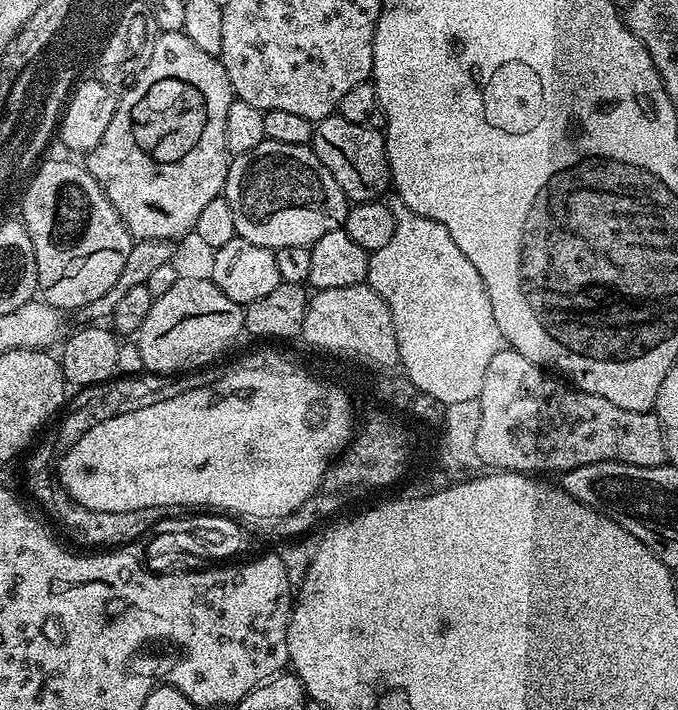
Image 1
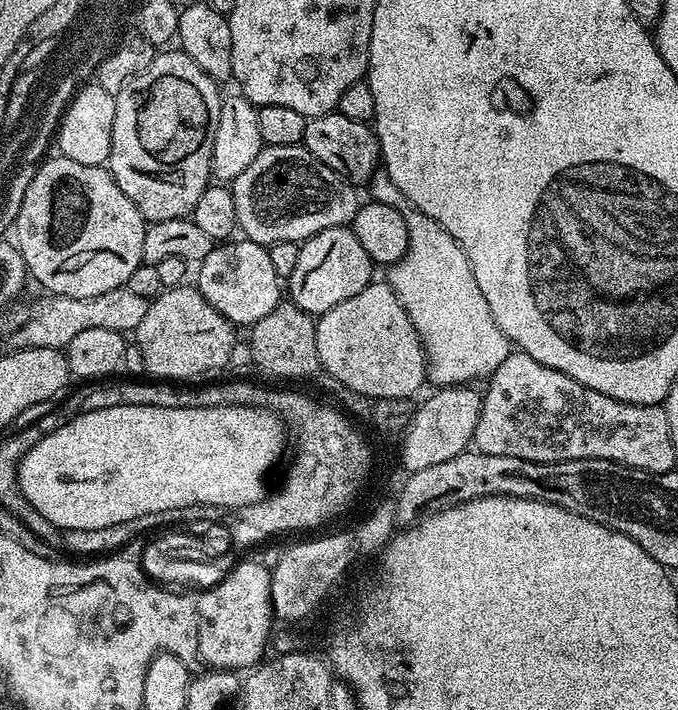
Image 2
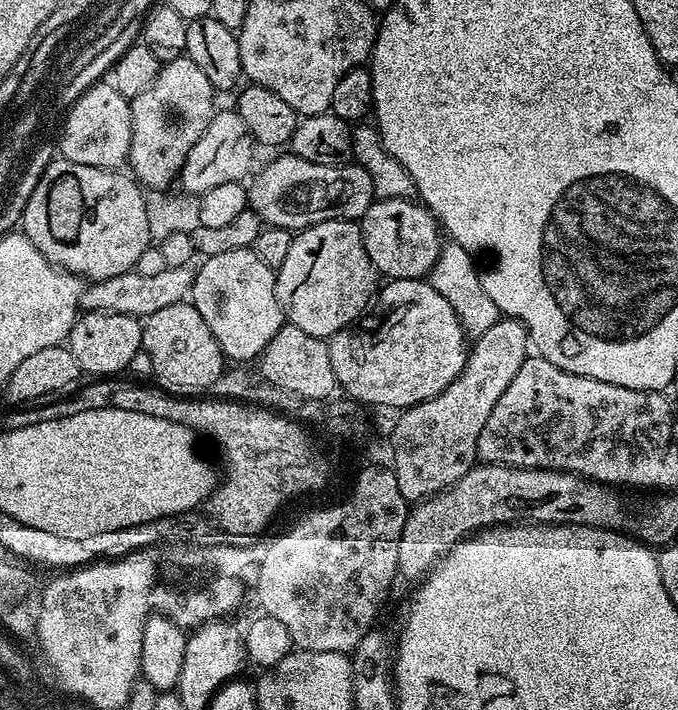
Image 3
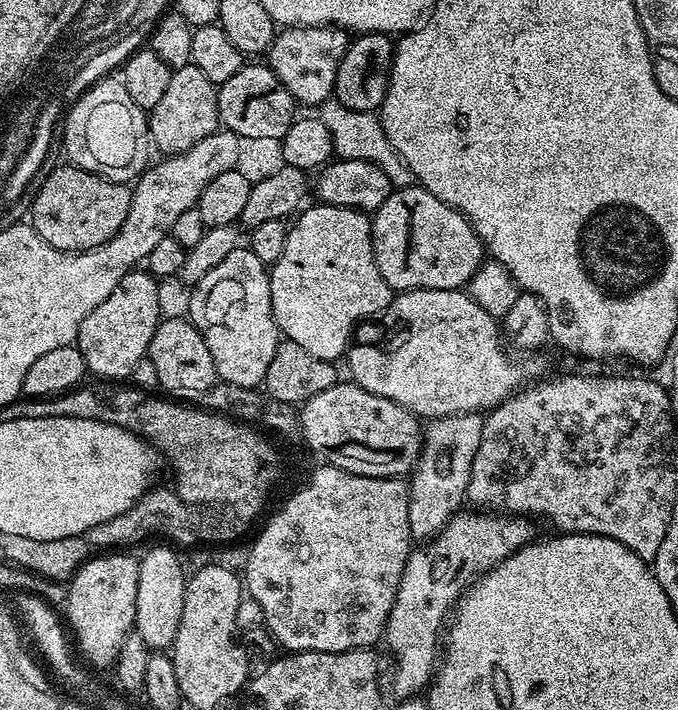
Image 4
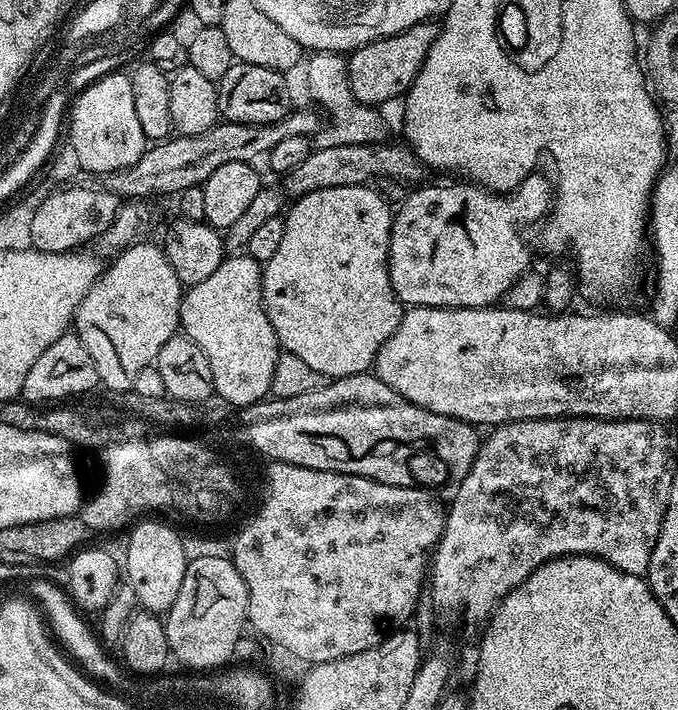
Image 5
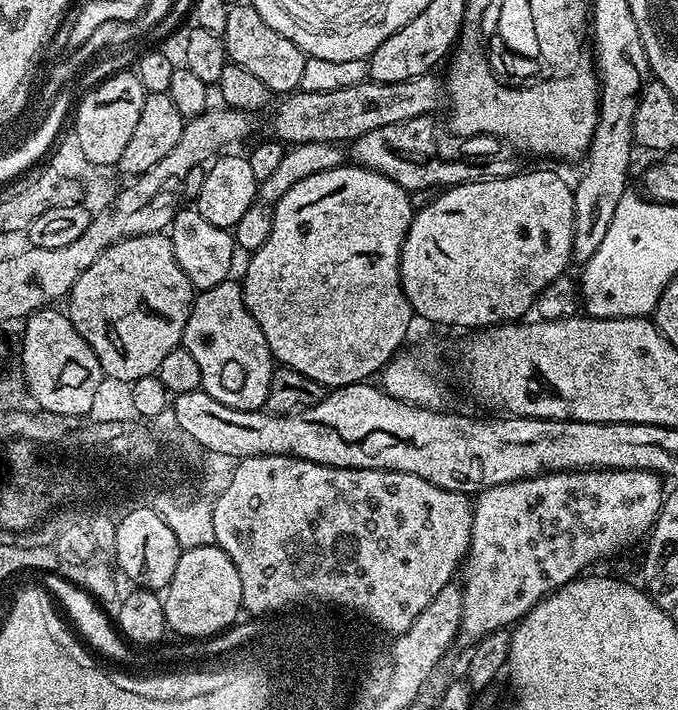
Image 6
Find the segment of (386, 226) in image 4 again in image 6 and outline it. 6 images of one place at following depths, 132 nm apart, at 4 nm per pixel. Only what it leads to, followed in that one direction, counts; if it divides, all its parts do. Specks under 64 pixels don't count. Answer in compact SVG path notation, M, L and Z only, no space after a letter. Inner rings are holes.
M523 170L495 180L468 180L464 184L454 184L437 191L427 204L415 209L404 245L400 247L400 284L404 287L404 293L413 313L419 319L421 316L432 324L445 324L448 328L468 328L467 330L483 330L495 328L497 324L523 321L527 317L524 315L533 311L540 291L569 271L568 264L570 265L572 260L572 239L574 238L573 191L573 185L567 184L556 172L523 172Z

